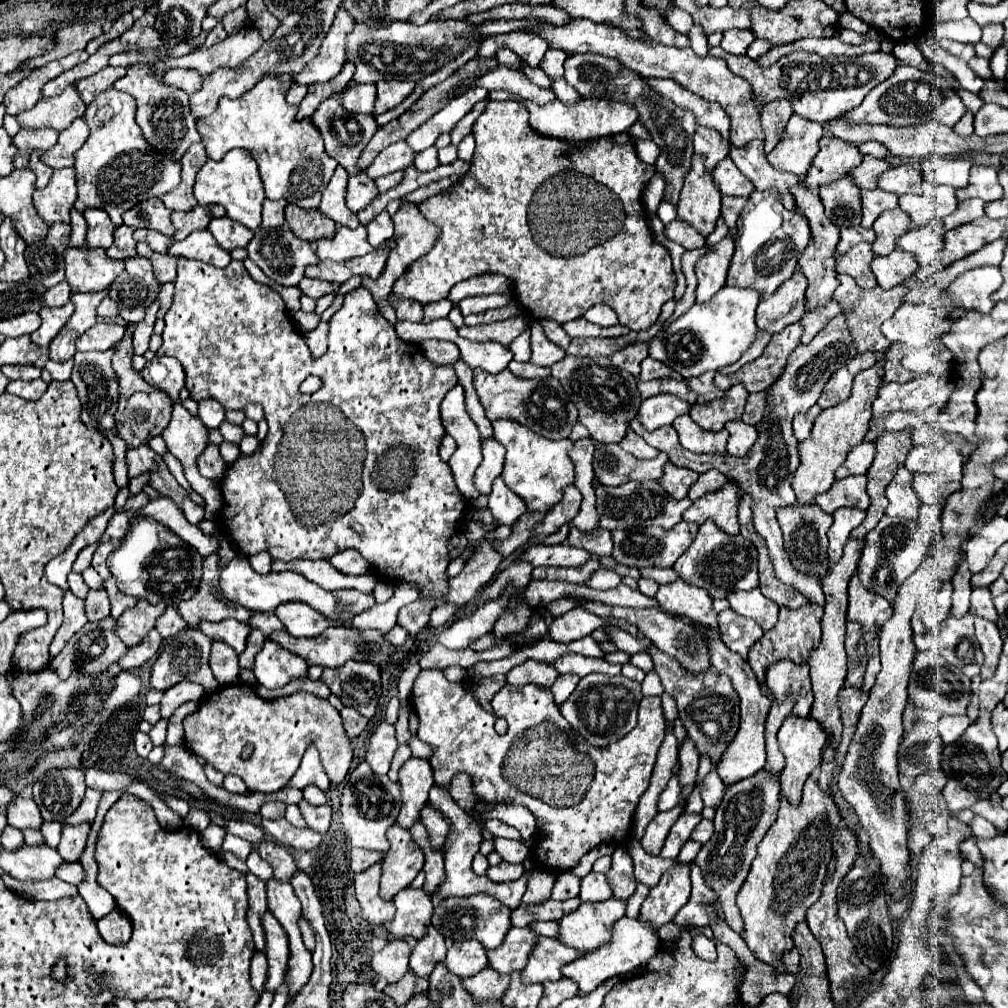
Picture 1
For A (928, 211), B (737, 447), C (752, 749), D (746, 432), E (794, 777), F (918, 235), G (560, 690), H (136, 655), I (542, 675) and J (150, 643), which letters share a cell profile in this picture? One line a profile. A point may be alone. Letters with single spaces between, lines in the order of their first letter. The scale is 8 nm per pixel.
A
B D
C
E
F
G
H J
I

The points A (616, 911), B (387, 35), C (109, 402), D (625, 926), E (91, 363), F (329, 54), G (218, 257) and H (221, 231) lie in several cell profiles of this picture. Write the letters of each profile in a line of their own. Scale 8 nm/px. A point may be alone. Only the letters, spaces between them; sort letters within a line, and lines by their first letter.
A
B
C E
D
F
G
H

